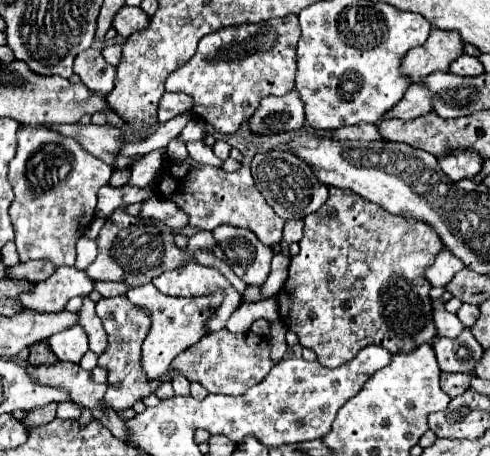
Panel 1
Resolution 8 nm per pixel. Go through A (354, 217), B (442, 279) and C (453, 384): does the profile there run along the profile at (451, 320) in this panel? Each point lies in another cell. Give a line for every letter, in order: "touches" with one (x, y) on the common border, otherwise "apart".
A: touches (433, 322)
B: apart
C: apart

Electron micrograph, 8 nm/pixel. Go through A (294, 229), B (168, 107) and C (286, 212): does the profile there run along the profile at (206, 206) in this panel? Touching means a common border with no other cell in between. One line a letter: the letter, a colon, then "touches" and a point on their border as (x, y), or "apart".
A: touches (282, 229)
B: apart
C: touches (264, 198)

